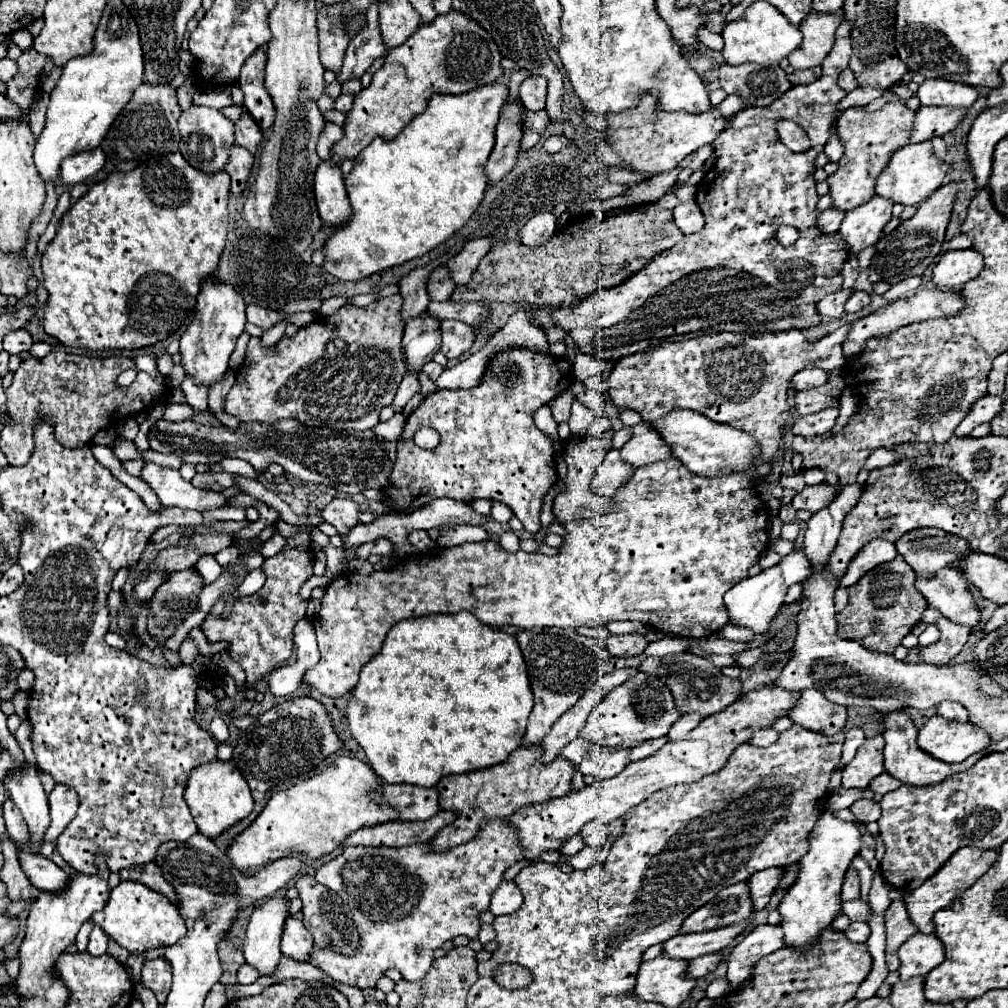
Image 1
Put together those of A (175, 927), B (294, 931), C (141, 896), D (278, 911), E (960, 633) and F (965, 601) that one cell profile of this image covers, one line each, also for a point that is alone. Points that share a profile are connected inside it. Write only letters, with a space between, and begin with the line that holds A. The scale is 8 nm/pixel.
A C
B
D
E
F

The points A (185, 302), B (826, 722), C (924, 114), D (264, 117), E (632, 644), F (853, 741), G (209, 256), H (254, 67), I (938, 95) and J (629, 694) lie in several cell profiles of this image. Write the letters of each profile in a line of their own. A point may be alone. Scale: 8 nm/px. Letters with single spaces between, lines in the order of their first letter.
A G
B
C
D H
E
F
I
J

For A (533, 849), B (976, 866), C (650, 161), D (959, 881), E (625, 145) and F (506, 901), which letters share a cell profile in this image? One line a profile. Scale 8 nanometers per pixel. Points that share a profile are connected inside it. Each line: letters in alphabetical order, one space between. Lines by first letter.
A
B D
C E
F

